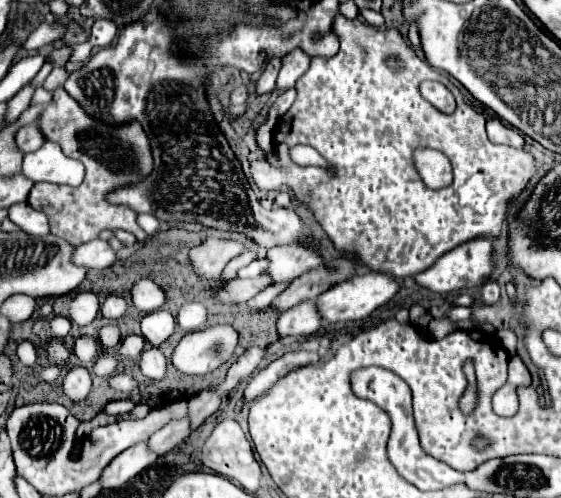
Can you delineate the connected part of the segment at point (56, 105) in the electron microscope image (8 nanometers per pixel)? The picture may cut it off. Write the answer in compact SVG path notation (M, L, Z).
M56 88L52 100L44 106L40 114L38 128L42 130L44 140L54 140L64 154L80 160L86 166L86 178L76 188L48 184L48 182L32 186L28 204L34 210L42 210L44 214L48 214L50 232L58 238L66 238L66 242L74 246L96 238L100 230L112 230L112 228L122 228L126 232L132 232L138 242L146 240L144 230L136 224L138 214L134 210L130 210L128 206L114 206L104 200L104 196L114 188L136 184L152 172L150 144L142 126L136 120L120 128L106 126L104 122L90 118L80 108L80 104L66 94L64 88Z

